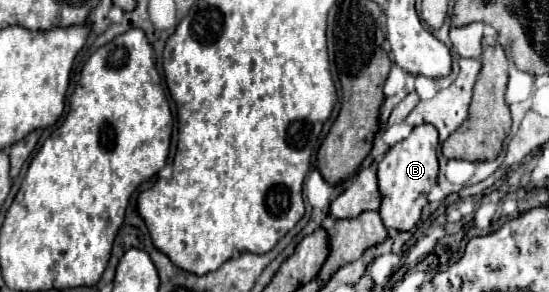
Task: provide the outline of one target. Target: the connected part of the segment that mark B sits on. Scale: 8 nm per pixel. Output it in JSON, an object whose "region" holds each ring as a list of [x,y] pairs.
{"region":[[[420,125],[414,127],[412,133],[388,149],[384,159],[378,163],[378,189],[382,197],[380,205],[380,217],[388,229],[396,231],[410,231],[420,215],[426,201],[426,195],[436,185],[438,175],[438,131],[432,125]]]}

